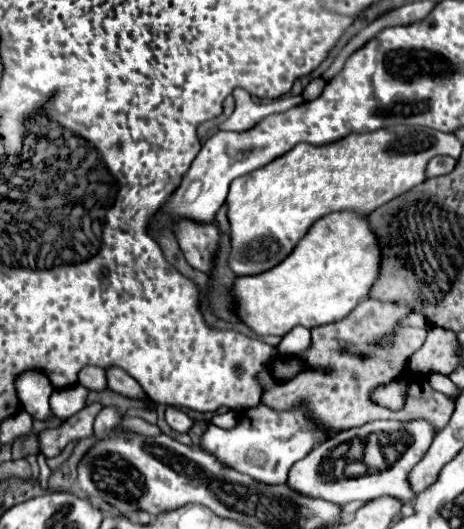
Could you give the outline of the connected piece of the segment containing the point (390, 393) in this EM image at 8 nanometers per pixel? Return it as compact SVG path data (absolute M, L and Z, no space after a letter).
M394 379L390 383L384 383L384 385L378 385L376 389L372 389L370 399L386 409L400 411L404 407L406 395L408 395L408 383L404 379L398 379L398 381Z

